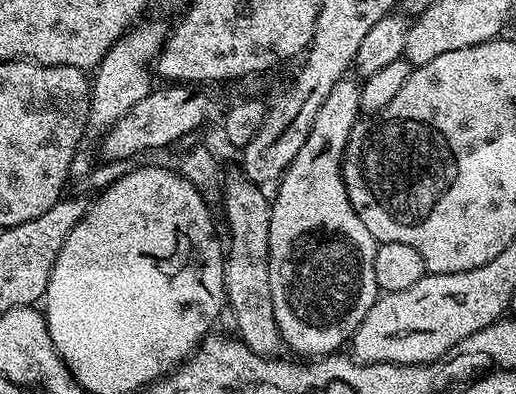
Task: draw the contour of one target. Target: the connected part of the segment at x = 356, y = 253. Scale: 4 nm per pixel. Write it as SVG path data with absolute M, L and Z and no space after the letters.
M352 77L340 79L338 85L330 89L326 101L322 101L322 109L318 109L312 122L310 137L306 137L302 149L298 149L298 157L294 157L275 188L276 199L274 195L271 200L270 301L274 301L274 321L278 321L285 348L289 352L297 351L300 357L323 357L339 352L343 348L340 346L343 343L345 346L358 325L362 325L362 317L370 313L378 298L374 277L374 253L378 244L370 229L362 225L358 213L354 213L354 205L350 205L342 170L350 129L361 115L360 83Z

